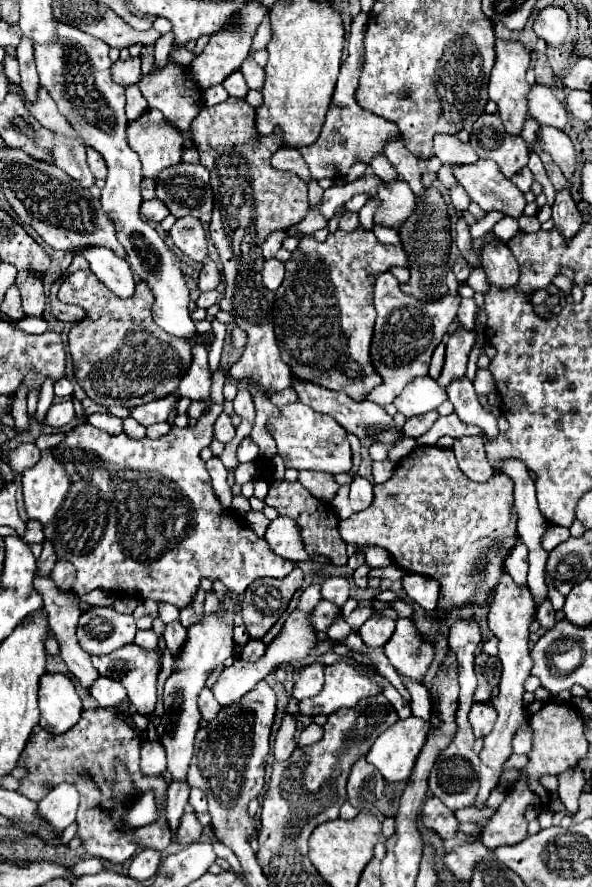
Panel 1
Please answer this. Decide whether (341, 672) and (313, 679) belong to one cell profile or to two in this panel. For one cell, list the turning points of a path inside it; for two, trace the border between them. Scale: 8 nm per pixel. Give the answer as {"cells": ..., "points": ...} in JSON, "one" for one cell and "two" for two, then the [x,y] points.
{"cells":"two","points":[[300,701],[307,698],[312,698],[313,696],[317,696],[317,694],[321,692],[325,683],[324,666]]}

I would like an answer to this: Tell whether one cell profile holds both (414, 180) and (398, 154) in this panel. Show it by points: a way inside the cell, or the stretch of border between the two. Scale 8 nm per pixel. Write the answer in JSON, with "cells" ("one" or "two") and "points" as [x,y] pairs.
{"cells":"one","points":[[408,169]]}

